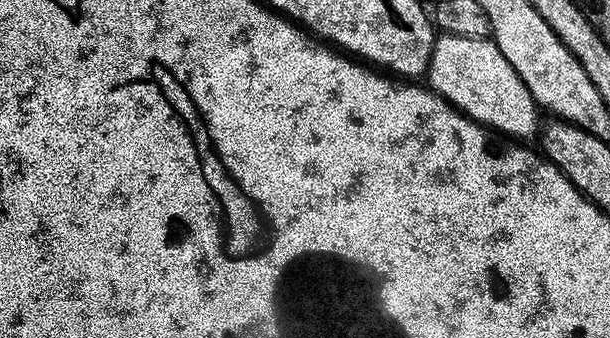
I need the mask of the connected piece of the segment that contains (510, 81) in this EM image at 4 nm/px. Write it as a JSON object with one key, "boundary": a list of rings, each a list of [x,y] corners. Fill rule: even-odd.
{"boundary":[[[442,35],[434,41],[428,68],[428,83],[437,95],[442,95],[463,115],[474,119],[487,129],[495,127],[506,137],[530,141],[539,134],[539,108],[532,93],[520,81],[516,69],[508,65],[504,53],[494,44],[493,38],[473,39],[470,35]]]}

